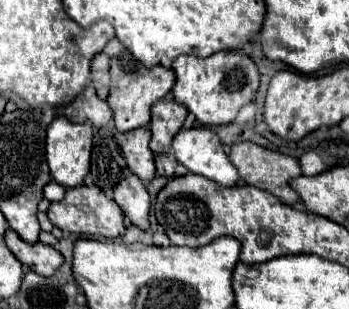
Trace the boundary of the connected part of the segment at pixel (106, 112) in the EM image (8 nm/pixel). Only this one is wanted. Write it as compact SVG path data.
M89 84L87 92L83 92L69 108L59 108L59 114L67 116L71 122L91 122L95 128L103 128L109 120L113 120L113 110L107 102L103 102L95 88Z

